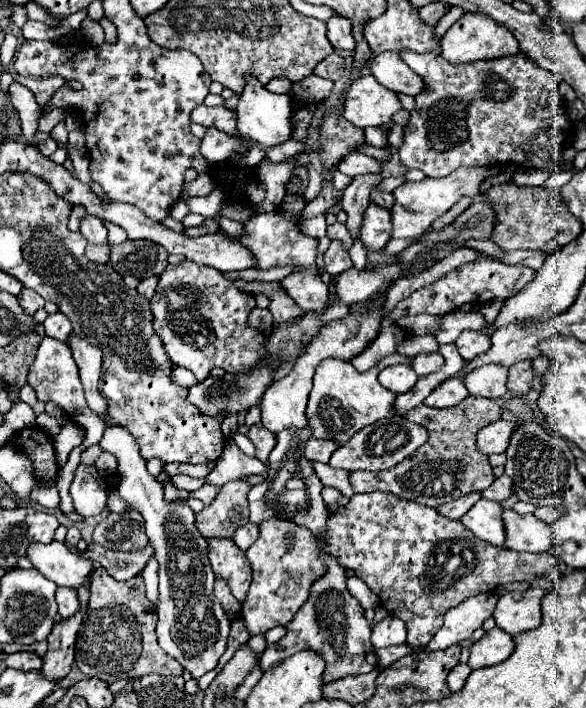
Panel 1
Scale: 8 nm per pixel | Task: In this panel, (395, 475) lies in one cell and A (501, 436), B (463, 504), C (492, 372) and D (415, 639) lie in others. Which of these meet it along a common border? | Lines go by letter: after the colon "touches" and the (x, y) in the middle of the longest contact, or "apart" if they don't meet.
A: touches (477, 435)
B: touches (459, 497)
C: touches (482, 397)
D: touches (397, 496)

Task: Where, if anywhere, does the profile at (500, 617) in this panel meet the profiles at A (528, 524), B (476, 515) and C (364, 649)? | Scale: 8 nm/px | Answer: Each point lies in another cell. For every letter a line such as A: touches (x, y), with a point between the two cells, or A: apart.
A: apart
B: apart
C: apart

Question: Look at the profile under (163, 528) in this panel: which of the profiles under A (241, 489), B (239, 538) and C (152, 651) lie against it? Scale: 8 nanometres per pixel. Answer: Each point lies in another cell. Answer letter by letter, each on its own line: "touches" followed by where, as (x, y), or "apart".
A: touches (199, 530)
B: apart
C: touches (159, 643)

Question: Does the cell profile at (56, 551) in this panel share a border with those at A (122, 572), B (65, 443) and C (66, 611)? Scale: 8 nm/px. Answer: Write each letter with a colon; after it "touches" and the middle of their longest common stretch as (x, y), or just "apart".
A: touches (87, 558)
B: apart
C: touches (67, 587)

